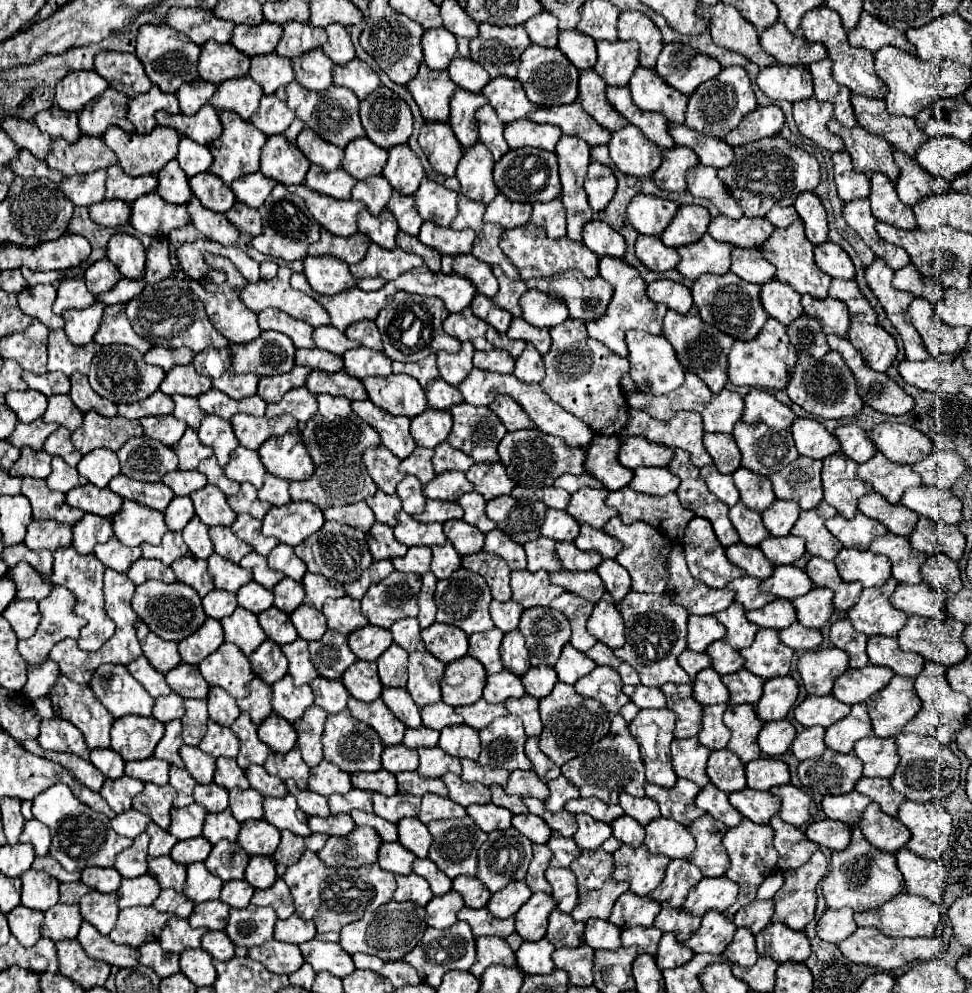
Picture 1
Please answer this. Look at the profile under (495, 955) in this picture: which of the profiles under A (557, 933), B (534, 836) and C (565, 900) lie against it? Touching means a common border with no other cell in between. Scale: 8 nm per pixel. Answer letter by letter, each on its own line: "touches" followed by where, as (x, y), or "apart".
A: apart
B: apart
C: apart

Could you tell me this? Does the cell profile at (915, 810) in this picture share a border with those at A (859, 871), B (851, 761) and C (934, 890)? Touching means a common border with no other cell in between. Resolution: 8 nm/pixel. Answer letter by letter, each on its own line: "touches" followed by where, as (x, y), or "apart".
A: apart
B: apart
C: touches (920, 855)

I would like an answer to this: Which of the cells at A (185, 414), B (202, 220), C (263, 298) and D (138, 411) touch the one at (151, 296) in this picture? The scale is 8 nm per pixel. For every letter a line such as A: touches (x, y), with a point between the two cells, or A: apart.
A: apart
B: apart
C: apart
D: apart

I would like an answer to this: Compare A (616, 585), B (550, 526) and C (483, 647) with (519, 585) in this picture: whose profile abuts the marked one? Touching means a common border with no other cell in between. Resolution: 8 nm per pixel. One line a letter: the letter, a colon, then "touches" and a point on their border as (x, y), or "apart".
A: apart
B: apart
C: apart

